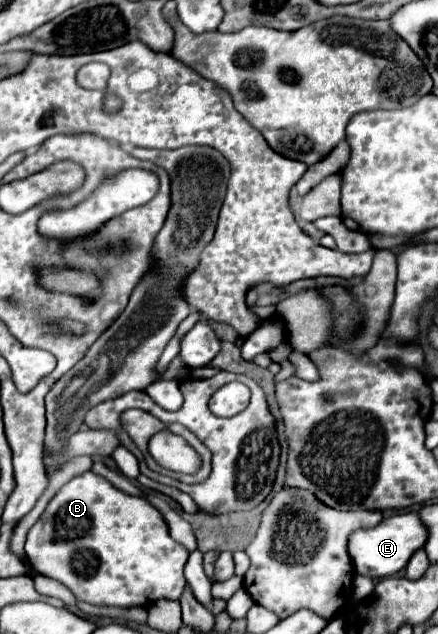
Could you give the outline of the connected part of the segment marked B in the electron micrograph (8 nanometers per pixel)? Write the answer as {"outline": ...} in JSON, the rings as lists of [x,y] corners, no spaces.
{"outline":[[[93,471],[73,477],[57,491],[41,519],[31,527],[25,543],[25,553],[37,573],[63,583],[73,591],[79,601],[91,605],[127,609],[147,607],[159,599],[179,599],[183,587],[187,585],[183,577],[183,567],[189,553],[169,535],[169,527],[159,509],[143,497],[133,497],[115,489],[105,477],[99,477]]]}

